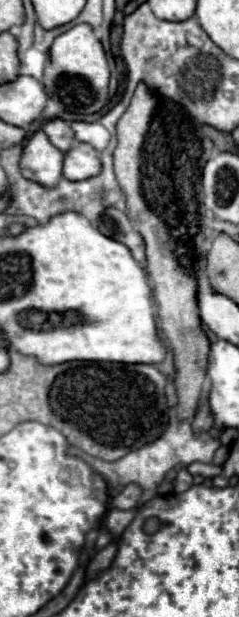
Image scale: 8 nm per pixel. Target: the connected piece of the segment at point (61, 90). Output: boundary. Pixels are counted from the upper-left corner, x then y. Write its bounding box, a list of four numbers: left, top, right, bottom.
[42,24,110,114]

